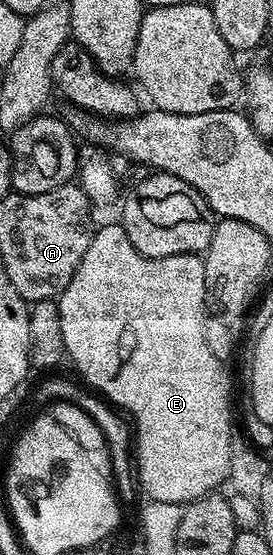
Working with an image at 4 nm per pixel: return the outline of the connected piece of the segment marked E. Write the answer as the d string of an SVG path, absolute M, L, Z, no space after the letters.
M121 224L114 226L99 225L92 236L92 244L88 244L88 252L84 252L84 260L76 268L68 288L58 295L58 311L60 312L60 332L64 332L64 348L68 362L78 369L78 374L87 382L91 391L97 392L103 399L109 400L115 407L127 410L134 417L136 428L136 478L146 489L147 499L155 498L161 502L176 502L189 504L213 495L222 481L227 481L230 474L231 437L230 430L230 374L227 367L216 356L212 356L208 348L208 340L204 340L204 324L208 317L208 295L206 292L206 277L204 276L204 261L197 254L181 254L167 258L146 258L128 240Z

